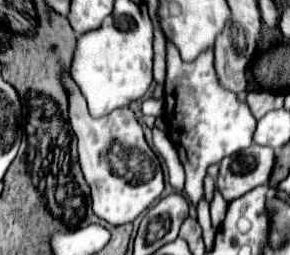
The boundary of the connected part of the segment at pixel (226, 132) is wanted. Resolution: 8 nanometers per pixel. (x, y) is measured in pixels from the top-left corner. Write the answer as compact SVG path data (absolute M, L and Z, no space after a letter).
M166 41L166 83L164 83L164 119L168 123L168 137L174 143L180 163L186 171L186 195L188 201L196 207L198 201L204 197L204 185L202 179L206 177L206 169L212 163L220 163L224 157L246 149L252 145L252 135L256 129L256 119L252 117L248 105L244 101L238 101L236 93L224 89L218 81L216 69L214 69L214 49L204 49L194 63L184 63L180 59L180 53L172 41Z

